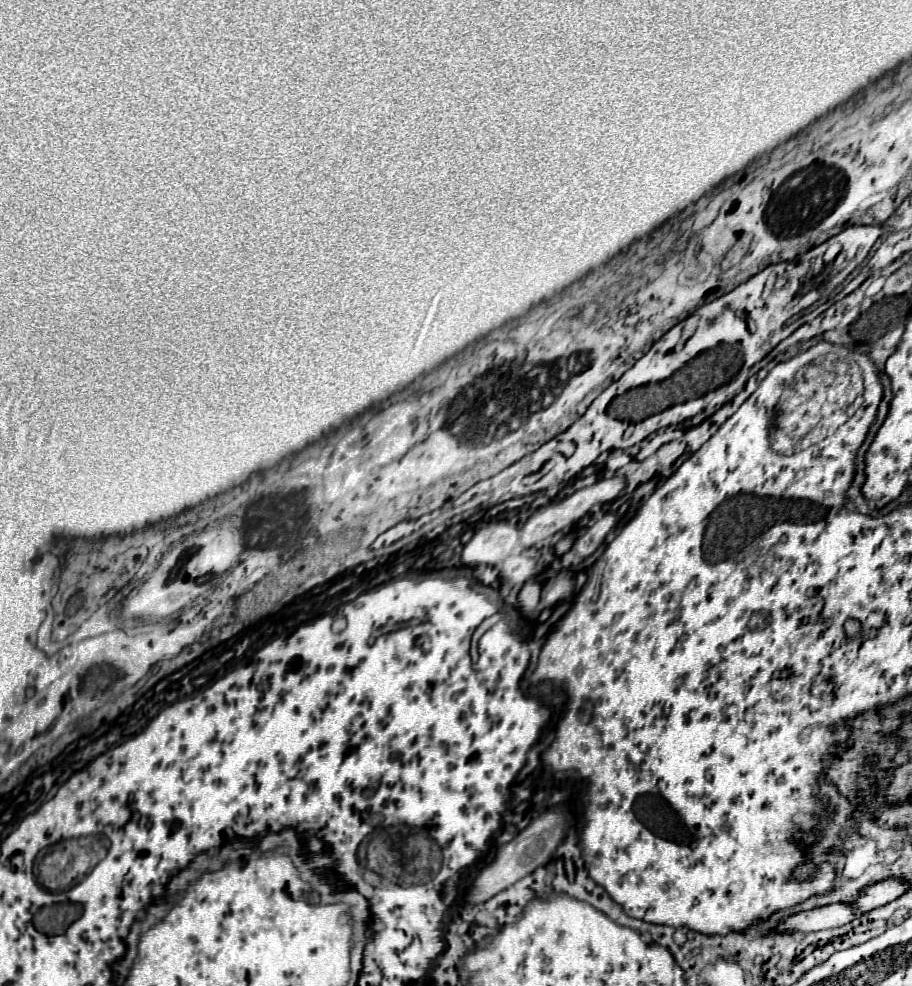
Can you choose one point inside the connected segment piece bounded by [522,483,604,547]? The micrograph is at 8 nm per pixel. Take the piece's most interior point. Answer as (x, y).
(550, 519)

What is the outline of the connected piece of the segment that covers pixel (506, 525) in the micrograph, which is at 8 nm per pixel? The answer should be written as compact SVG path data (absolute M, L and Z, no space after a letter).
M490 521L464 545L460 561L464 567L498 565L514 553L520 539L520 529L510 521Z

